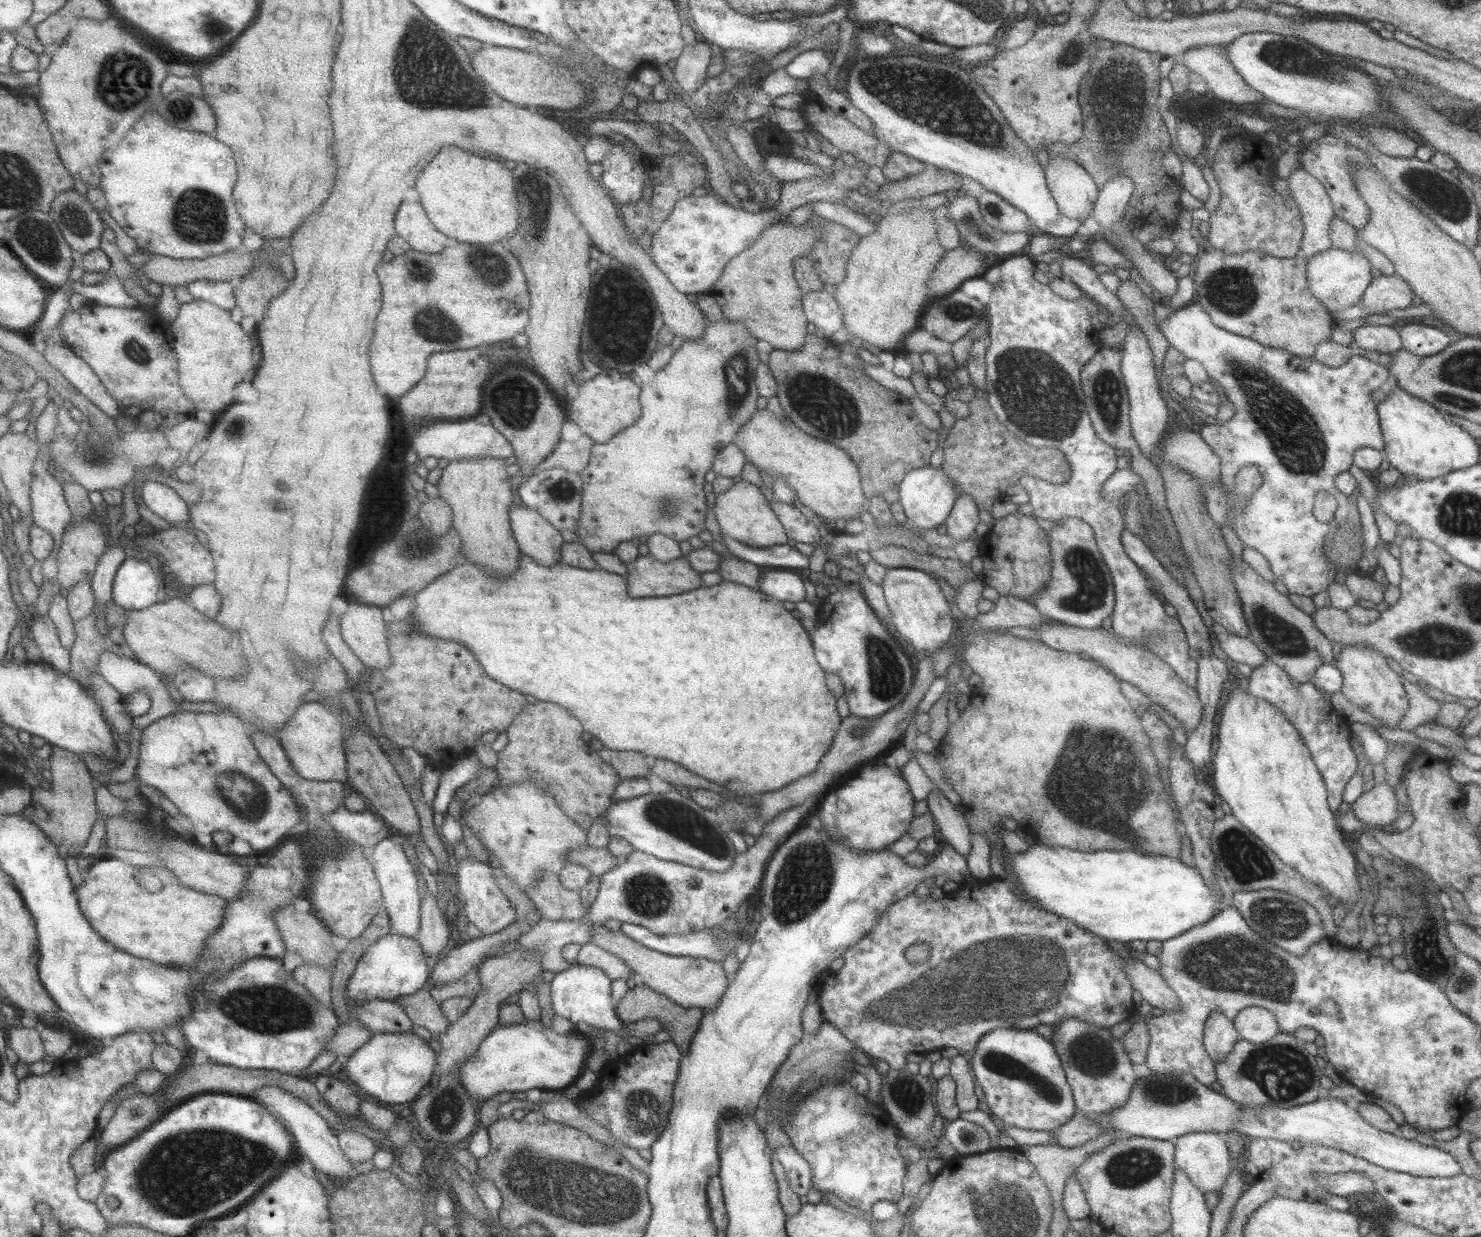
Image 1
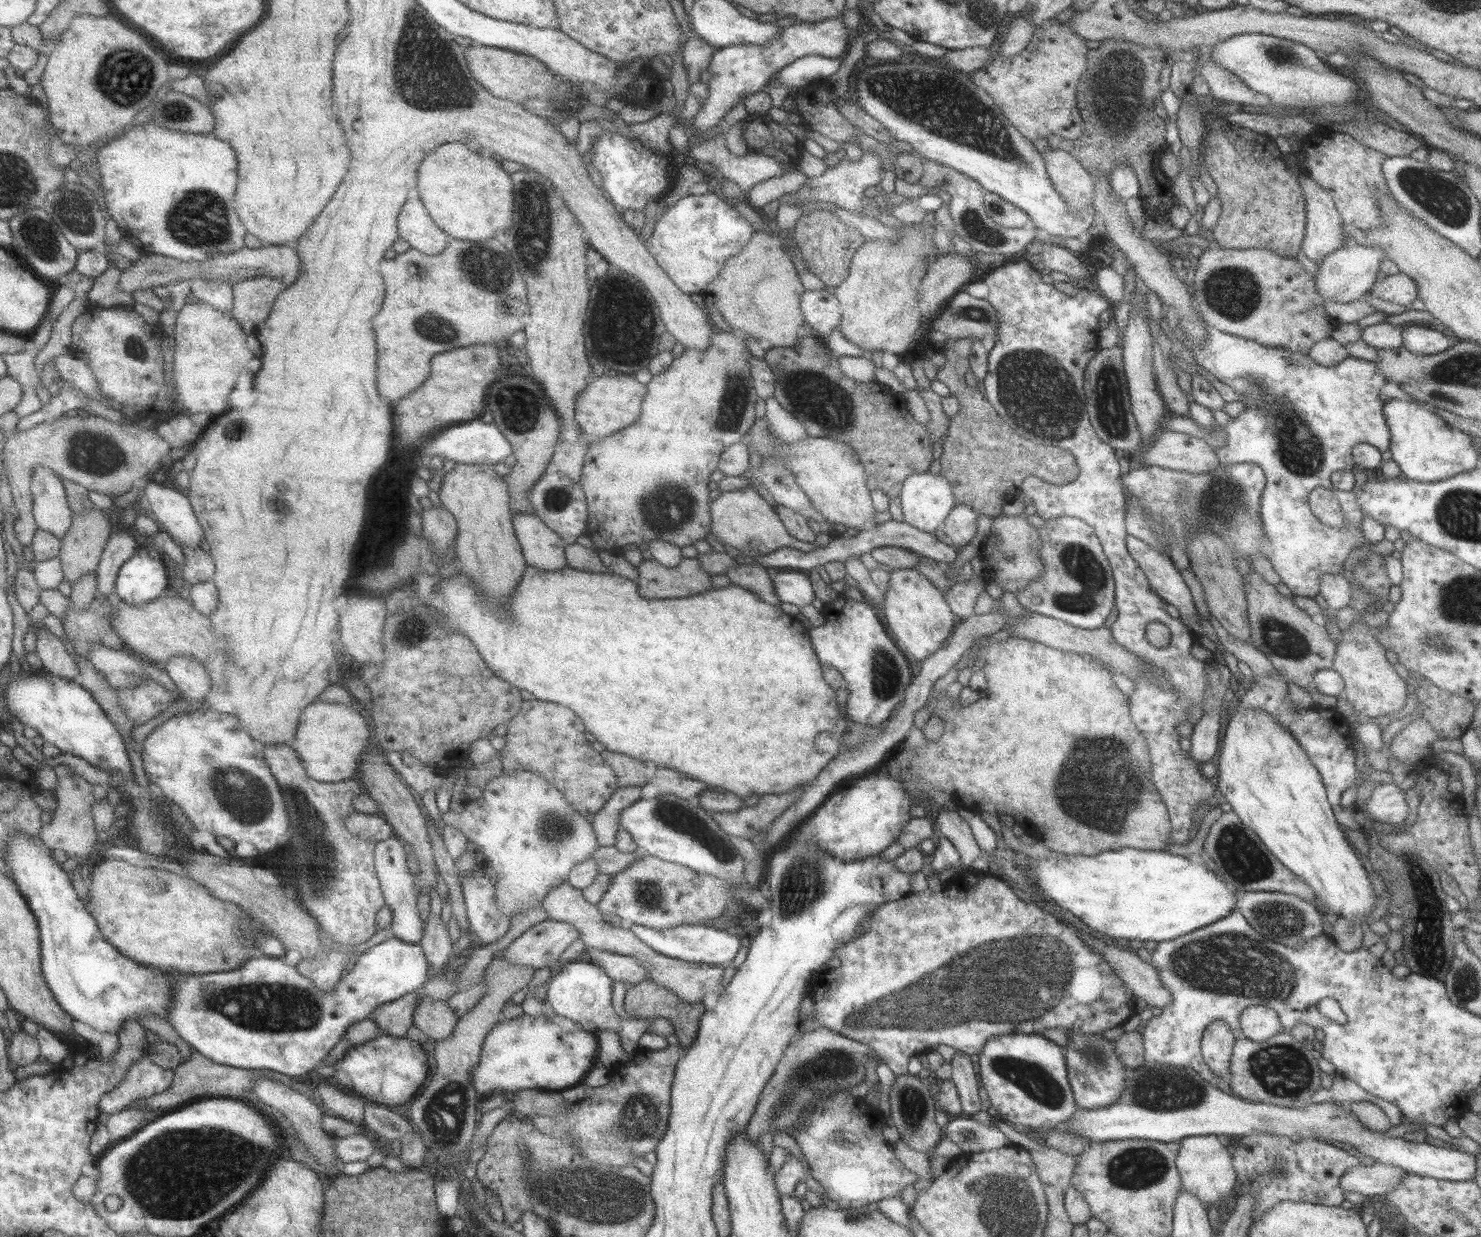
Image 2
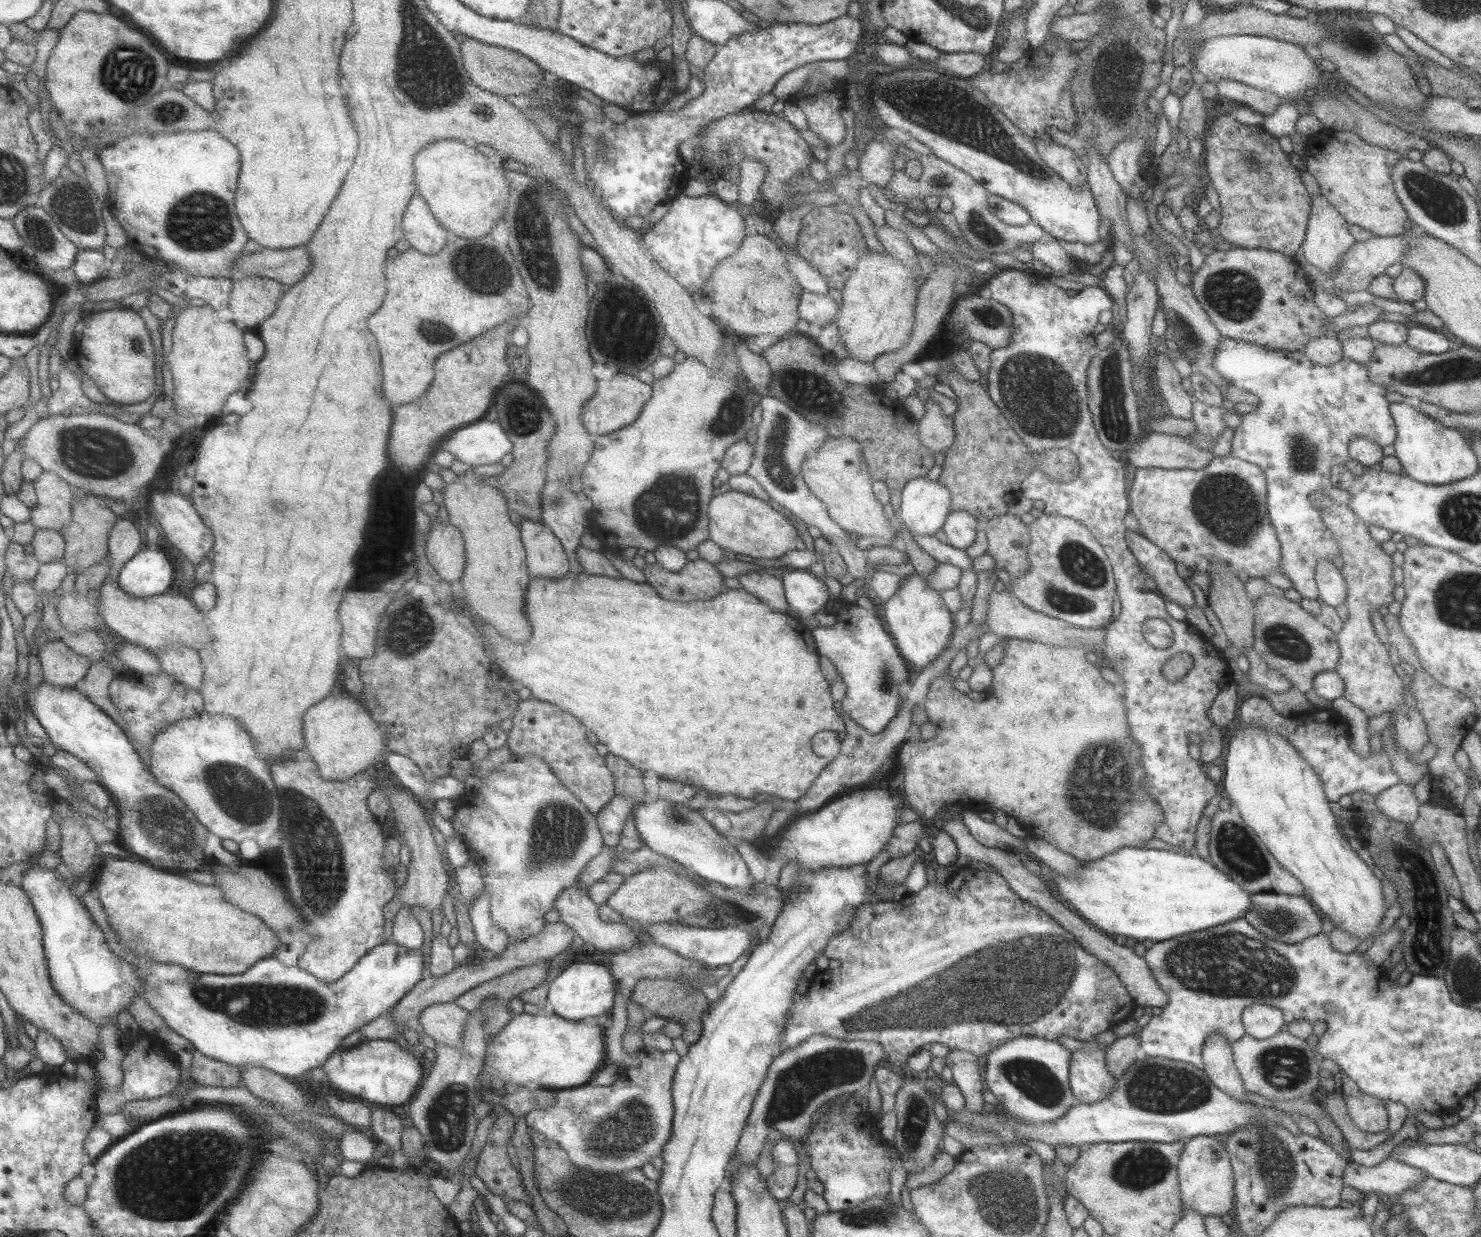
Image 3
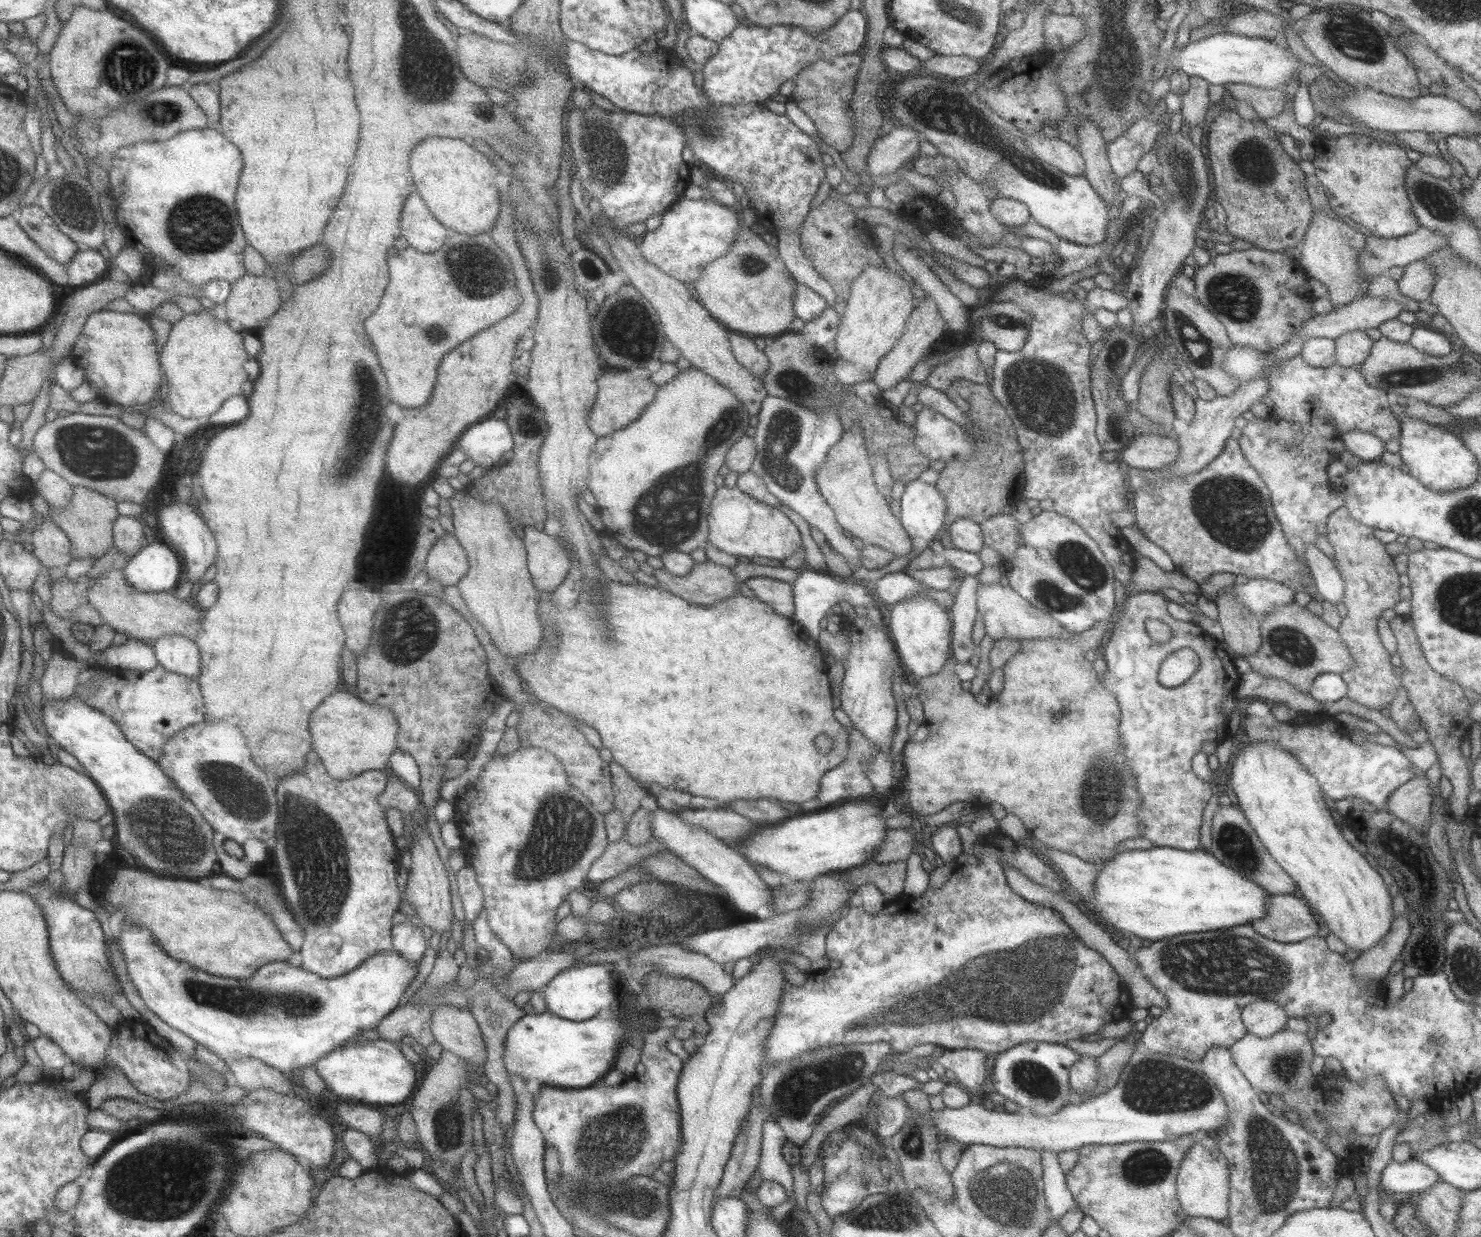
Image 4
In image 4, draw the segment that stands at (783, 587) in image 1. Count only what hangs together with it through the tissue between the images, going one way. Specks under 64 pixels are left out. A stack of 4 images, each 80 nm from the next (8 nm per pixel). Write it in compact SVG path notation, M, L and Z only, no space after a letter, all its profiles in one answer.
M807 567L803 568L790 585L794 600L793 618L813 640L817 640L819 636L819 621L823 616L837 610L838 602L848 602L855 610L862 612L866 606L872 605L874 597L869 584L837 578L826 571L817 572Z

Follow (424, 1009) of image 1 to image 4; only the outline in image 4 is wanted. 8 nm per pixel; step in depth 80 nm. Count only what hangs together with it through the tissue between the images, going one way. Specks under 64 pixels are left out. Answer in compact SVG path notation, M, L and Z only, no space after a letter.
M437 1006L431 1012L429 1029L434 1042L448 1052L459 1055L472 1068L480 1080L487 1053L479 1026L469 1008Z

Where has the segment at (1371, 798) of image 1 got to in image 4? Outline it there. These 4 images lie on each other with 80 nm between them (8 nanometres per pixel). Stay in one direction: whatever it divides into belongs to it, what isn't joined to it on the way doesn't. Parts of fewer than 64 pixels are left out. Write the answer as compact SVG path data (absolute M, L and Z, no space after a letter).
M1425 774L1407 780L1406 783L1401 784L1401 786L1398 786L1387 795L1386 810L1395 816L1395 818L1410 824L1416 829L1421 829L1429 821L1429 818L1431 818L1434 807L1431 802L1436 794L1436 790L1431 791L1428 786Z

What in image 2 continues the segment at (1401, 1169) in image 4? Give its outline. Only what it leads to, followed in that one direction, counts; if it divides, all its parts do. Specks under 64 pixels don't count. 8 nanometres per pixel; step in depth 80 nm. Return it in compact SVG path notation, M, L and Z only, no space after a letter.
M1373 1163L1348 1168L1338 1180L1342 1192L1357 1192L1364 1197L1373 1194L1385 1194L1394 1187L1394 1184L1403 1176L1400 1168L1388 1164Z

